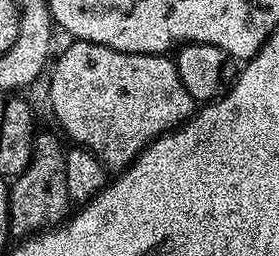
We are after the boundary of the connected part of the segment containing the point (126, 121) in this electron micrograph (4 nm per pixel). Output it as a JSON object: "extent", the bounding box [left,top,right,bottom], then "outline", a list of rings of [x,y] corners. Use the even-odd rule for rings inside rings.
{"extent":[49,40,195,170],"outline":[[[73,40],[62,50],[49,80],[49,104],[53,107],[54,118],[61,123],[60,131],[66,137],[69,135],[76,147],[94,152],[109,170],[128,168],[152,140],[184,124],[195,111],[195,102],[191,94],[187,94],[176,63],[168,55],[116,52],[86,40]]]}

